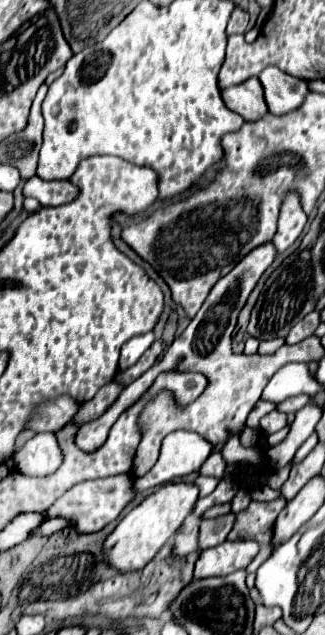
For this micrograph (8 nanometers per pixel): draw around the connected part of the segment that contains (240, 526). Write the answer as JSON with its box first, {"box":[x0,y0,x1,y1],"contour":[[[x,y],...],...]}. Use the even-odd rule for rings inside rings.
{"box":[227,498,287,546],"contour":[[[277,498],[271,502],[253,500],[249,508],[235,514],[235,524],[227,540],[255,540],[259,544],[265,542],[267,546],[273,534],[273,522],[277,514],[285,508],[285,504],[287,502],[283,498]]]}

